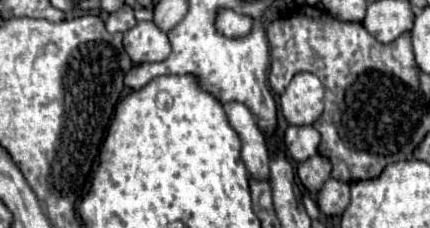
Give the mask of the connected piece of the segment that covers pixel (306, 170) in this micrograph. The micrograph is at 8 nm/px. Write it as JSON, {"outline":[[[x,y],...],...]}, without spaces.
{"outline":[[[316,153],[314,157],[302,161],[298,165],[298,177],[302,181],[302,185],[310,191],[310,193],[318,193],[320,187],[326,183],[326,179],[330,177],[330,171],[332,171],[332,165],[330,161]]]}

